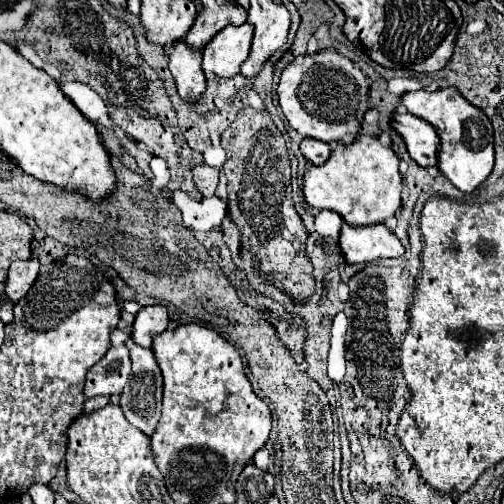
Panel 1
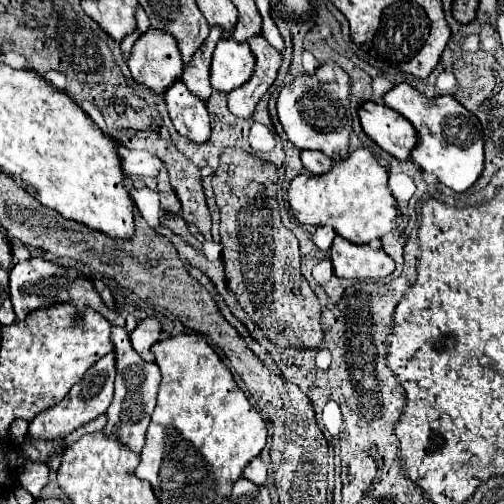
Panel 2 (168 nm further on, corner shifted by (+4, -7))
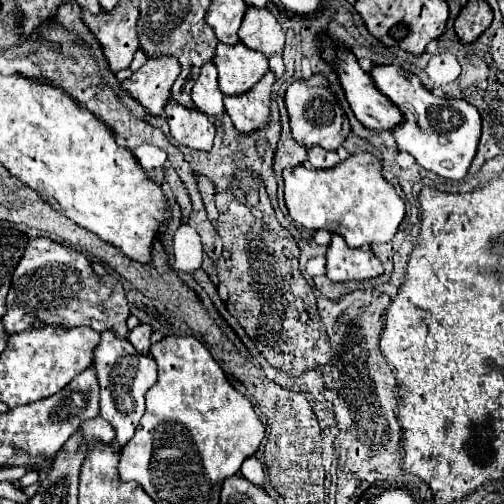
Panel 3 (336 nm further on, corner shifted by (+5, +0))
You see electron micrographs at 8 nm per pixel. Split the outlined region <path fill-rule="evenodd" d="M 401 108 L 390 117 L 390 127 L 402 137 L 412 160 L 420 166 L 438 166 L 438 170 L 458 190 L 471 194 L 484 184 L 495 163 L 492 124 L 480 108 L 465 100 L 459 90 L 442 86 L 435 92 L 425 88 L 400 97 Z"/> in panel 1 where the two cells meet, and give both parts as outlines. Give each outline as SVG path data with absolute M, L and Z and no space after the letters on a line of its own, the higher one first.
M446 85L435 92L425 88L406 92L400 101L402 110L430 123L437 132L440 144L436 166L447 180L468 195L485 183L494 168L495 148L492 124L480 108L465 100L457 88Z
M400 109L393 112L389 124L402 137L412 160L424 169L436 166L440 140L430 123Z

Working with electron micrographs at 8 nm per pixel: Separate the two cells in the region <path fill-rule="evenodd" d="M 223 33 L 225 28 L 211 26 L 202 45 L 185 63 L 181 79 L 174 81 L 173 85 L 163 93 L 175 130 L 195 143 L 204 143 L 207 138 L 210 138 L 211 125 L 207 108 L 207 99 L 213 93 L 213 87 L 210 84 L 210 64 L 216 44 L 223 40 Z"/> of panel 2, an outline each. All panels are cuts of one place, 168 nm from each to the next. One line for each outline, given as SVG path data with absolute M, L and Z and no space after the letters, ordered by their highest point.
M211 26L202 45L185 63L181 75L181 81L184 81L186 87L204 102L207 102L213 93L213 87L210 84L210 64L216 44L223 40L223 33L225 33L225 28Z
M181 79L174 81L163 95L171 123L180 135L195 143L204 143L210 138L211 125L207 102L192 93Z

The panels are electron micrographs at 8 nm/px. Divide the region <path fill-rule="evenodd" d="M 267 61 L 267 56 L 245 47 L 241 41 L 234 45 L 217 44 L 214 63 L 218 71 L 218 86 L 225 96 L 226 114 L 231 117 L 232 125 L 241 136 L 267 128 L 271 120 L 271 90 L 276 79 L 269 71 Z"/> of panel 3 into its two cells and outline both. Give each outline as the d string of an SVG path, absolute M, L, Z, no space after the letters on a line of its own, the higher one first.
M241 41L234 45L219 42L214 63L223 95L241 96L252 91L270 70L267 61L267 56L245 47Z
M268 71L248 94L225 96L226 114L231 117L232 125L241 136L267 128L271 120L271 90L275 81L273 73Z

